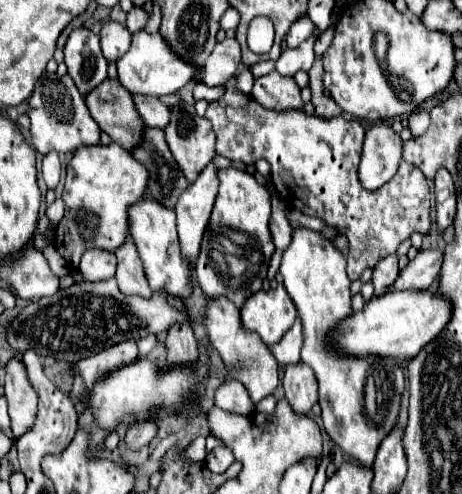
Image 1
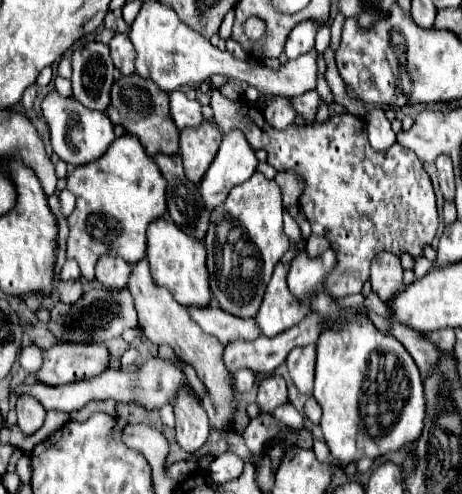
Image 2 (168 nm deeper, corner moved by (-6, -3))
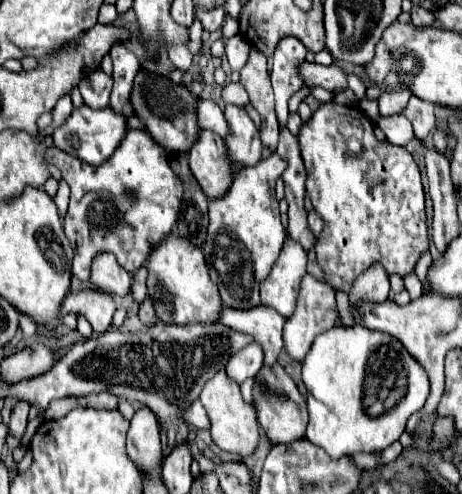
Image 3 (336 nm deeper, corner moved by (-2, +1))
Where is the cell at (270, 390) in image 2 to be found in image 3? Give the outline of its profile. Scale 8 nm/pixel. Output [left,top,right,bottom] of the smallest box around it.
[254,364,308,444]

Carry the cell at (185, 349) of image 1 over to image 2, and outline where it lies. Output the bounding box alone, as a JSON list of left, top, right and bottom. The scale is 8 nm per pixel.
[172,392,210,454]

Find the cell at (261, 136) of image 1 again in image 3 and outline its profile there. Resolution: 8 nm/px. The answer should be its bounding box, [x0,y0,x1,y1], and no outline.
[298,102,430,292]

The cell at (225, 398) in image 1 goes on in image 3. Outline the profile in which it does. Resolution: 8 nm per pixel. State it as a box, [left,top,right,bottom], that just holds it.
[226,342,262,384]

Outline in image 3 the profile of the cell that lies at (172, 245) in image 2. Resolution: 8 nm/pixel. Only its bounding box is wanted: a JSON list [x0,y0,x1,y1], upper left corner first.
[146,234,222,326]

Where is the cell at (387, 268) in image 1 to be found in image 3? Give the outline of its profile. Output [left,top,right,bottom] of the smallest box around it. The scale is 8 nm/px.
[350,264,390,304]

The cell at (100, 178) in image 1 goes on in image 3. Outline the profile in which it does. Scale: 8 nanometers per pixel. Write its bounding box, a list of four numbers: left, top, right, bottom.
[46,130,182,282]

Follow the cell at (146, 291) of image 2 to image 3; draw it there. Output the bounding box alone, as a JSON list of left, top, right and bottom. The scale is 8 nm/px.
[200,370,258,458]

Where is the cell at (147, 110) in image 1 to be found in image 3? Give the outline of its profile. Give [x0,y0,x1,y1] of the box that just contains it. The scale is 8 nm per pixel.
[196,98,226,138]

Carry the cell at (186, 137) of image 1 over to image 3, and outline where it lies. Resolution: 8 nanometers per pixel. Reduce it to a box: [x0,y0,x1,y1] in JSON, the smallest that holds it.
[188,130,232,198]

